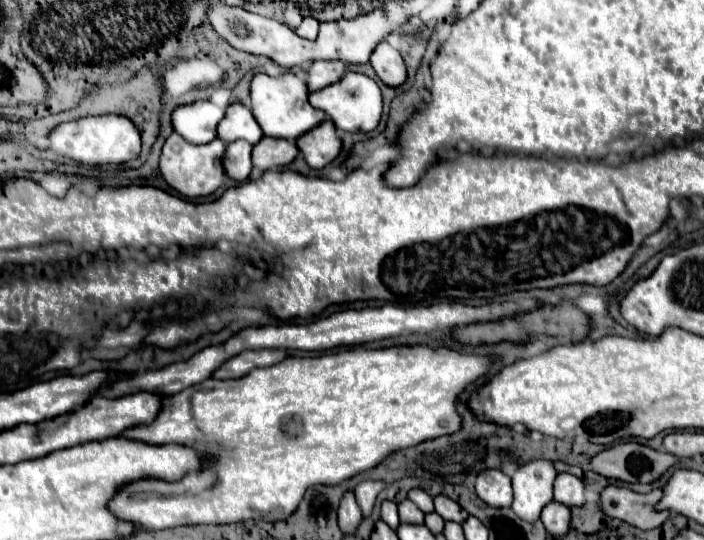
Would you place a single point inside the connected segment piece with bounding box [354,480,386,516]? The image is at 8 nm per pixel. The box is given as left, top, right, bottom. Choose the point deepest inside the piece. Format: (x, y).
(366, 492)

